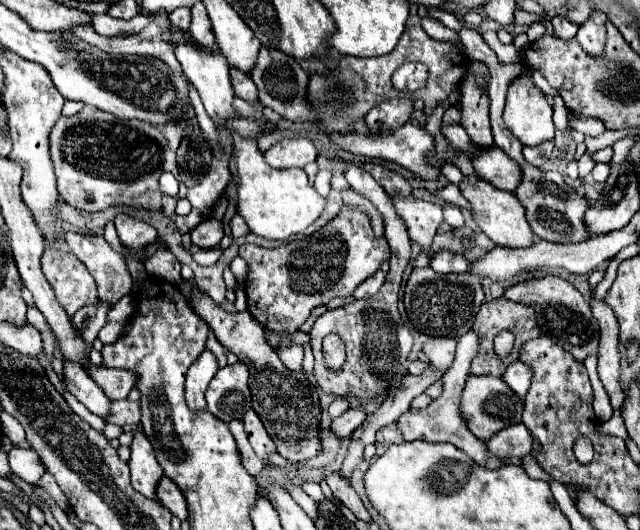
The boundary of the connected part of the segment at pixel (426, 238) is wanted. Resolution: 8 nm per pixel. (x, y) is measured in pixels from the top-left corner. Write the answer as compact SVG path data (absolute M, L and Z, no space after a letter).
M395 196L391 198L395 210L405 220L409 228L409 238L421 248L429 248L433 236L443 224L443 212L439 204L415 200L413 196Z

